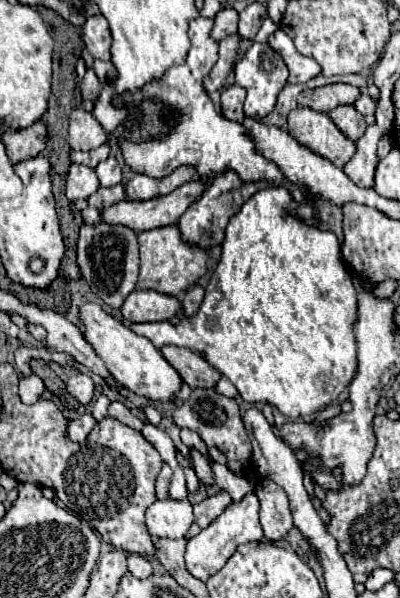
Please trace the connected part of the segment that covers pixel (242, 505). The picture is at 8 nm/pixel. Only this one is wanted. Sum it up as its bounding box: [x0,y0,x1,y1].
[185,491,263,581]

